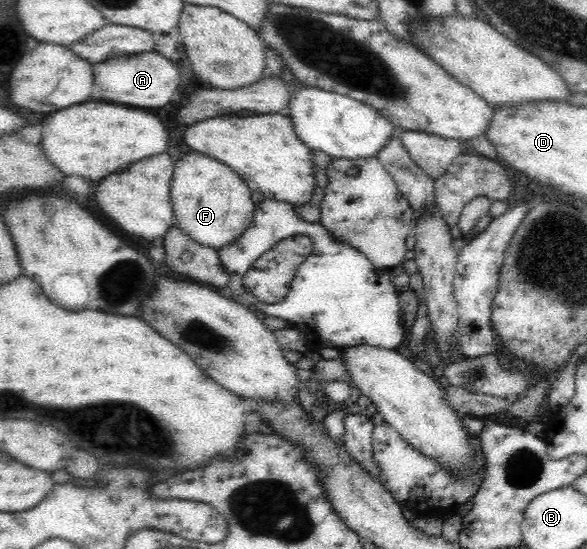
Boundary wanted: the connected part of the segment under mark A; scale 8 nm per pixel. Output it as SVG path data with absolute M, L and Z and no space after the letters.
M157 51L129 54L121 58L111 58L107 62L99 62L93 66L93 74L95 74L95 86L99 86L101 96L105 100L139 108L161 108L169 104L181 84L177 64L163 58Z

